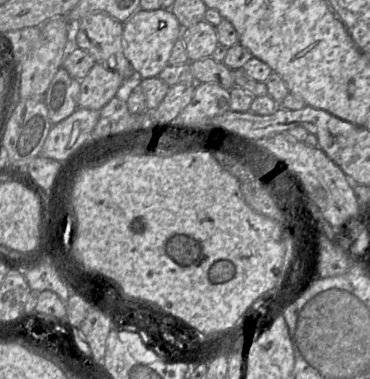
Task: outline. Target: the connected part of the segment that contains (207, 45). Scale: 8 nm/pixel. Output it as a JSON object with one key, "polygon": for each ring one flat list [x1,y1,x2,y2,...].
{"polygon":[[204,20,183,29,180,39,184,41,190,61,210,58,219,45,216,27]]}

